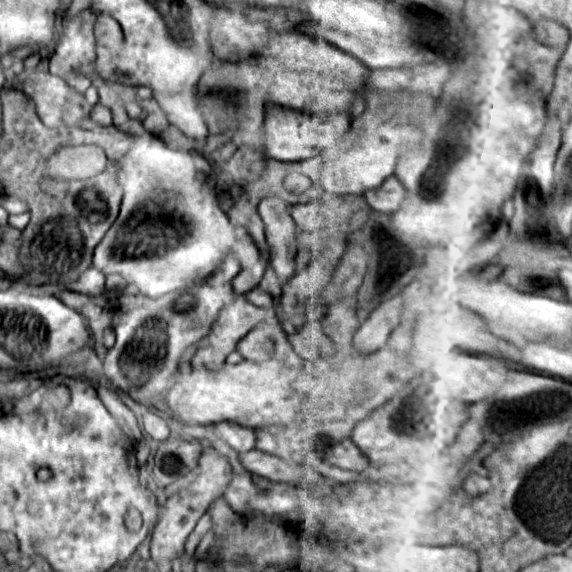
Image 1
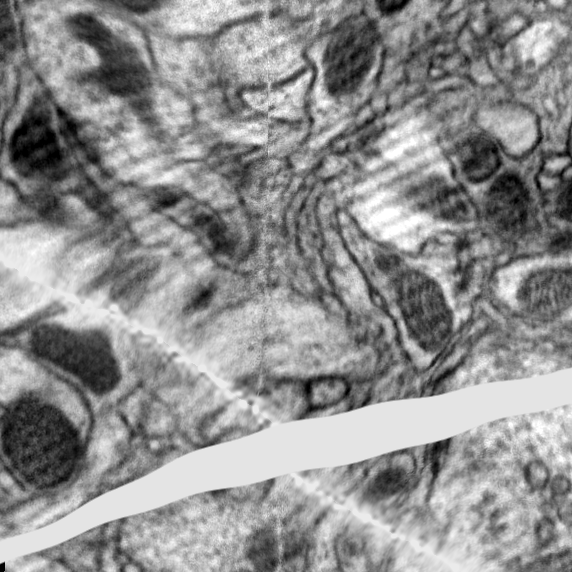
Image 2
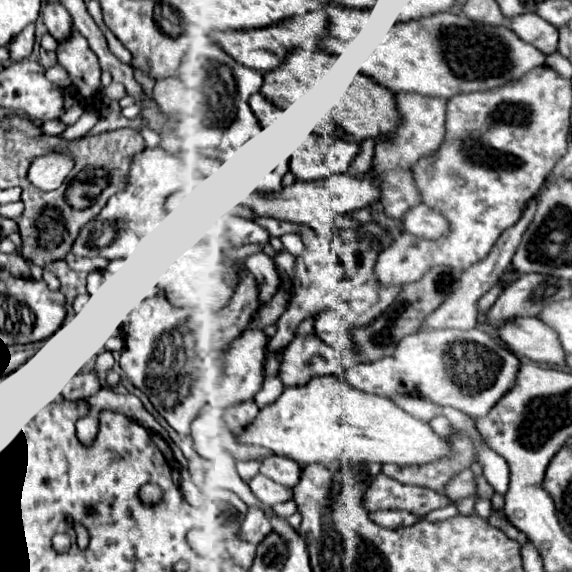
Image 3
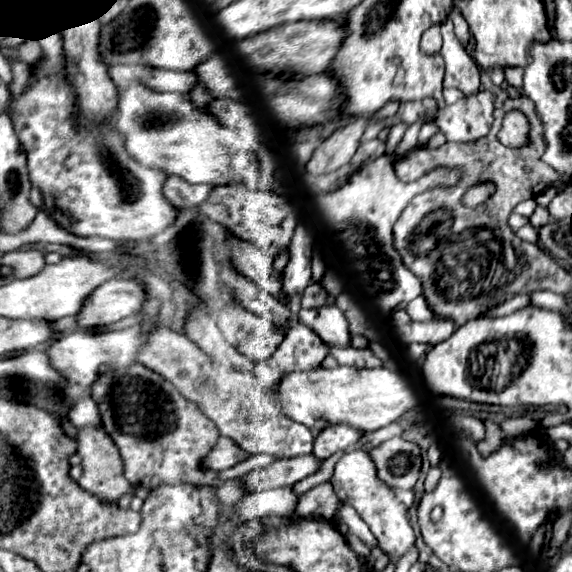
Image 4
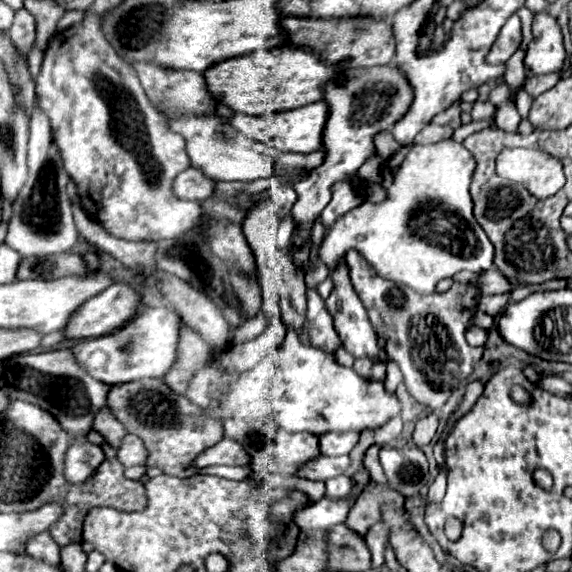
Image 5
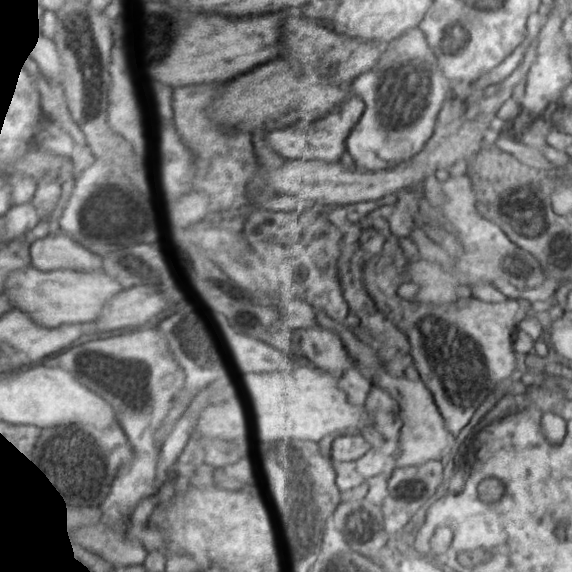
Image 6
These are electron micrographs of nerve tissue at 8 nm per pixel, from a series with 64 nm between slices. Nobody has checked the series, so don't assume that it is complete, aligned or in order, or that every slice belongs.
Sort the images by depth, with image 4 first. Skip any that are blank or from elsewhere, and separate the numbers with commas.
4, 1, 5, 2, 3, 6

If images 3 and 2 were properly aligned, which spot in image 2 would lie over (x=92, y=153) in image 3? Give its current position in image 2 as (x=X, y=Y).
(x=474, y=115)

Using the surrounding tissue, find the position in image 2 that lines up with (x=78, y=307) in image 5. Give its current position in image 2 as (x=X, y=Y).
(x=78, y=249)

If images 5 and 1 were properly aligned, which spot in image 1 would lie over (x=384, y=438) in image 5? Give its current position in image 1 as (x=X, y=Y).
(x=195, y=433)

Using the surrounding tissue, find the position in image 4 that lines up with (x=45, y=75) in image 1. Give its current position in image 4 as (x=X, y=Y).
(x=484, y=86)

